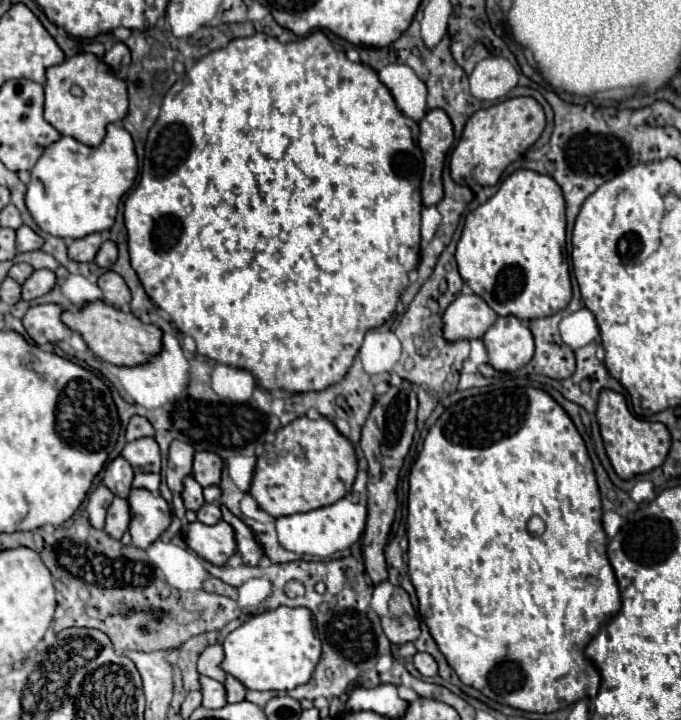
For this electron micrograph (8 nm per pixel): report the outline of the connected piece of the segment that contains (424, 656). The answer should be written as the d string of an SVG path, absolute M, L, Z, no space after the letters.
M417 653L413 655L413 665L423 677L435 677L437 675L437 663L429 653Z

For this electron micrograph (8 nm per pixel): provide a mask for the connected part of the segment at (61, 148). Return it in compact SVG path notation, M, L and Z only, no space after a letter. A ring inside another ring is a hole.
M107 125L107 135L99 147L87 147L63 135L43 151L31 169L25 205L41 231L55 237L79 239L111 229L121 197L133 187L135 177L137 155L133 139L121 125Z

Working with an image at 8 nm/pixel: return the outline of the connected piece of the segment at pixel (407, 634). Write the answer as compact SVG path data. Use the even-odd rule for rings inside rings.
M401 587L393 589L391 601L389 601L389 613L385 617L381 617L381 627L387 635L387 639L395 645L411 643L419 637L419 633L421 633L419 621L417 621L415 609L413 609L405 589L401 589Z

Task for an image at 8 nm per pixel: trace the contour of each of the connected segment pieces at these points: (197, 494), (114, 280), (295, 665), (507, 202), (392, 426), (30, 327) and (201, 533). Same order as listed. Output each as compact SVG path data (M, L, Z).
M187 475L183 479L183 491L181 491L181 497L183 497L183 503L185 503L185 509L193 509L197 511L199 505L203 505L203 493L201 493L201 485L191 477Z
M105 271L99 281L97 281L99 289L103 291L103 301L113 305L113 307L125 307L131 301L131 293L123 281L123 277L119 277L115 271Z
M277 607L273 611L251 615L241 627L231 631L223 641L225 659L221 661L221 669L241 681L247 689L257 691L291 691L311 679L311 673L321 655L321 641L313 627L313 615L305 607Z
M519 169L509 175L499 191L465 217L463 235L457 243L455 259L459 275L475 295L479 295L499 317L515 315L527 323L531 319L549 317L563 311L571 301L569 265L563 261L565 245L565 201L559 185L551 177Z
M403 381L399 387L389 387L389 391L377 399L361 431L361 449L369 465L367 467L367 475L369 475L367 479L367 527L363 533L361 551L363 551L365 569L375 583L381 579L387 579L383 549L389 539L391 523L397 511L397 481L399 481L403 459L413 443L415 413L417 413L415 391L411 383Z
M33 305L23 315L23 327L31 341L37 345L47 345L71 335L71 329L61 321L63 307L59 305Z
M201 521L187 523L183 527L185 543L203 559L223 565L235 555L235 539L233 529L225 521L215 525L205 525Z

